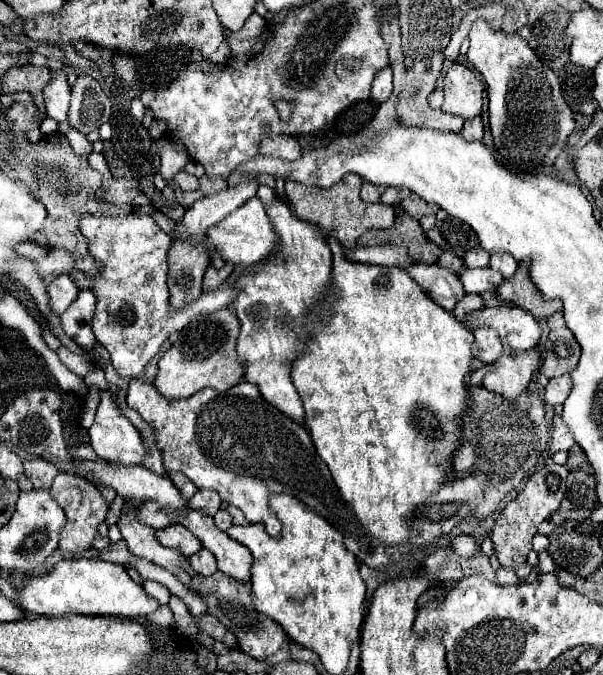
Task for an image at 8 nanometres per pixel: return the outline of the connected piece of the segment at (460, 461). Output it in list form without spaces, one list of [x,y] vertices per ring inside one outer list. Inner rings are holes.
[[[465,445],[461,447],[457,453],[455,453],[455,459],[453,459],[453,469],[457,473],[465,473],[471,469],[471,465],[475,463],[475,453],[473,453],[473,447],[471,445]]]

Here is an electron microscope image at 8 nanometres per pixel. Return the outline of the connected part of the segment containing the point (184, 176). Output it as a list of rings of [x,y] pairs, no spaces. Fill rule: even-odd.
[[[179,171],[175,175],[175,181],[179,183],[179,187],[183,191],[199,191],[199,179],[193,177],[193,175],[189,175],[189,173],[185,173],[185,171]]]

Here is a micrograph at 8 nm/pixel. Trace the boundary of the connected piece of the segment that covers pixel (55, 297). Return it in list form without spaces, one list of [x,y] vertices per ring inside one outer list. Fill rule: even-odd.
[[[59,275],[55,277],[49,287],[47,287],[47,295],[49,295],[49,309],[53,315],[61,315],[77,297],[79,289],[75,285],[75,281],[69,275]]]

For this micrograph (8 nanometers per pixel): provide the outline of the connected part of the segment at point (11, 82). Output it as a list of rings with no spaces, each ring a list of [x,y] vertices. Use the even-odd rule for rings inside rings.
[[[23,65],[23,67],[11,67],[1,80],[4,92],[14,93],[27,91],[33,95],[33,103],[43,113],[43,97],[41,91],[49,83],[51,71],[47,67],[35,67],[35,65]]]

